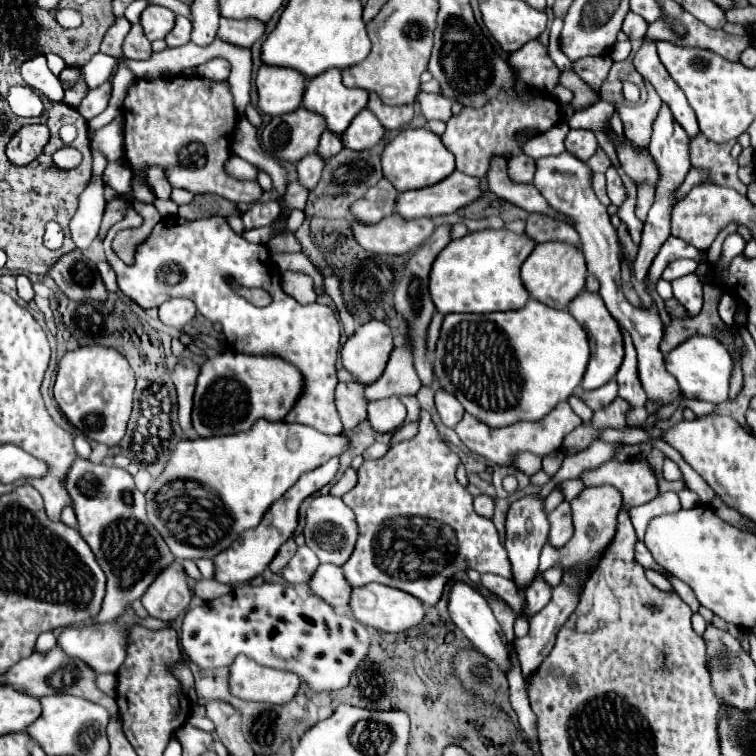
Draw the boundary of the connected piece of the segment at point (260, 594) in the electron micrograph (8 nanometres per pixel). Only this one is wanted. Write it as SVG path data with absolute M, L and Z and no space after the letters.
M264 583L260 587L236 585L234 589L236 591L224 597L188 609L184 615L180 647L190 663L196 663L200 669L218 669L228 667L236 655L244 653L260 665L296 673L314 691L338 691L348 687L352 675L358 671L370 651L370 633L362 623L348 615L336 613L324 599L316 595L302 597L292 585Z

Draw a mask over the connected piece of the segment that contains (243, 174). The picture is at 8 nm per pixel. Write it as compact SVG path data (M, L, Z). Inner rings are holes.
M235 155L226 162L226 171L236 179L256 179L256 167Z

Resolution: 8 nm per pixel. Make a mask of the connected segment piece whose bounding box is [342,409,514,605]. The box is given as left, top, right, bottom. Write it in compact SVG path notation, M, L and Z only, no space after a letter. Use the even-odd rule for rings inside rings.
M420 411L420 431L414 439L390 447L390 451L376 459L364 461L358 469L358 483L342 499L354 511L358 523L358 543L350 559L342 565L344 577L352 587L366 583L384 583L414 595L424 605L434 605L442 597L444 583L462 569L476 569L478 573L494 573L506 579L512 577L512 565L504 547L498 541L496 527L490 519L478 515L472 507L472 495L456 481L460 457L440 439L428 411Z

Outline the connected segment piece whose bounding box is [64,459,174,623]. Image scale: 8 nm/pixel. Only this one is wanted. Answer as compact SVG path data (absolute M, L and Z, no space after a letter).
M76 459L64 479L64 487L72 499L78 533L90 545L108 579L102 609L94 617L94 623L114 623L124 615L128 605L144 595L154 577L174 561L174 555L168 551L160 533L148 523L146 499L136 489L134 479L126 469Z

